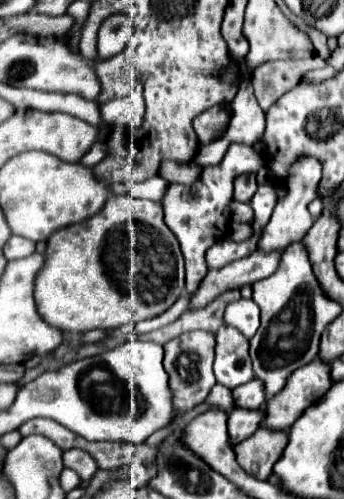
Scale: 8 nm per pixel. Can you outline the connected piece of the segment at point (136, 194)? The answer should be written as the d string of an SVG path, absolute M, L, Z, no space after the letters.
M153 176L145 182L133 182L133 180L125 180L119 184L113 184L111 190L115 194L129 194L133 198L147 198L147 200L161 200L161 196L165 196L165 188L169 186L167 180L163 180L161 176Z

